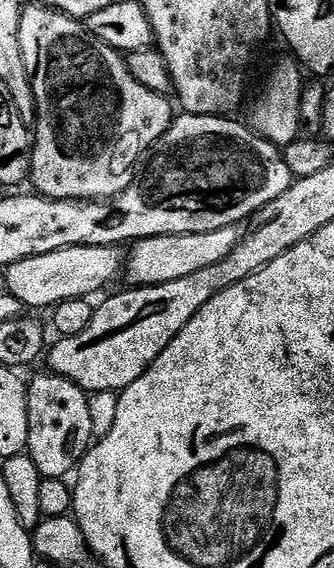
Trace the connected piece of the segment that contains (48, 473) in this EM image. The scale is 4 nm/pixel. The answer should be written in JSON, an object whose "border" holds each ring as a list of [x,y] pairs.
{"border":[[[54,373],[35,375],[27,383],[29,441],[26,454],[45,479],[67,479],[91,450],[95,434],[89,417],[88,392]]]}

